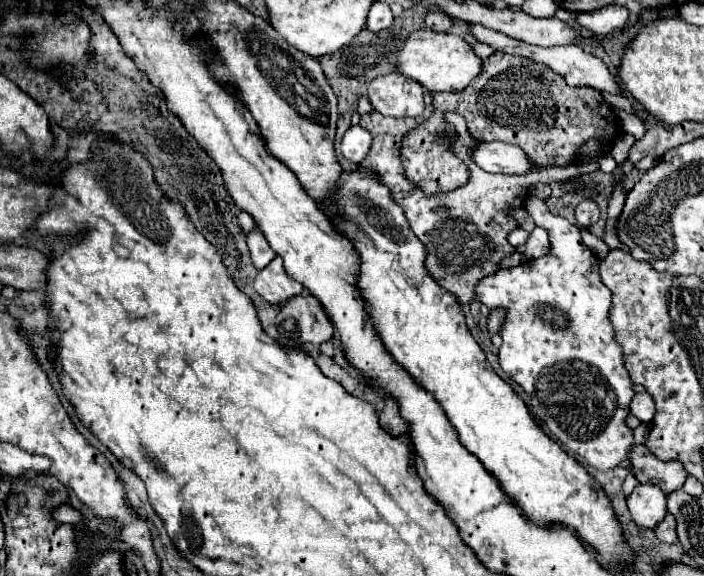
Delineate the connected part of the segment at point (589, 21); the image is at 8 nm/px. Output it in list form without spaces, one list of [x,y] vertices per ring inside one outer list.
[[[606,6],[602,10],[594,12],[594,14],[586,14],[586,12],[576,14],[574,22],[580,28],[584,28],[584,30],[596,34],[596,36],[606,36],[610,32],[624,28],[626,18],[628,18],[628,14],[620,6]]]

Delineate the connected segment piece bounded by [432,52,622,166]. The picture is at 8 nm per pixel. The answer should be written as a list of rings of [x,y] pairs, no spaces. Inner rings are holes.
[[[496,52],[492,54],[482,68],[482,74],[462,92],[456,94],[444,94],[444,92],[434,92],[432,94],[434,108],[444,112],[458,112],[460,116],[466,118],[468,128],[474,138],[480,140],[502,140],[508,144],[518,144],[530,154],[540,166],[570,166],[580,160],[580,150],[588,140],[598,140],[604,146],[614,144],[618,136],[622,134],[622,124],[616,118],[612,106],[602,98],[600,92],[590,90],[590,88],[570,88],[566,82],[552,72],[548,66],[526,60],[522,56],[514,54],[504,54]]]

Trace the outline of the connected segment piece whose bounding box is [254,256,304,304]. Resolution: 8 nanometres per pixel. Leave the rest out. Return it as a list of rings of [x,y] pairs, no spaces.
[[[276,256],[264,270],[258,272],[254,290],[270,304],[284,304],[292,296],[302,294],[304,286],[288,278],[288,274],[284,272],[282,260]]]

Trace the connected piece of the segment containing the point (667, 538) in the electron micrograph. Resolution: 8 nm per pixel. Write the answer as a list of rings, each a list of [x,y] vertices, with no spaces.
[[[668,514],[654,532],[656,532],[658,540],[662,540],[662,542],[666,542],[666,544],[678,542],[678,536],[676,536],[676,520],[674,520],[672,514]]]

